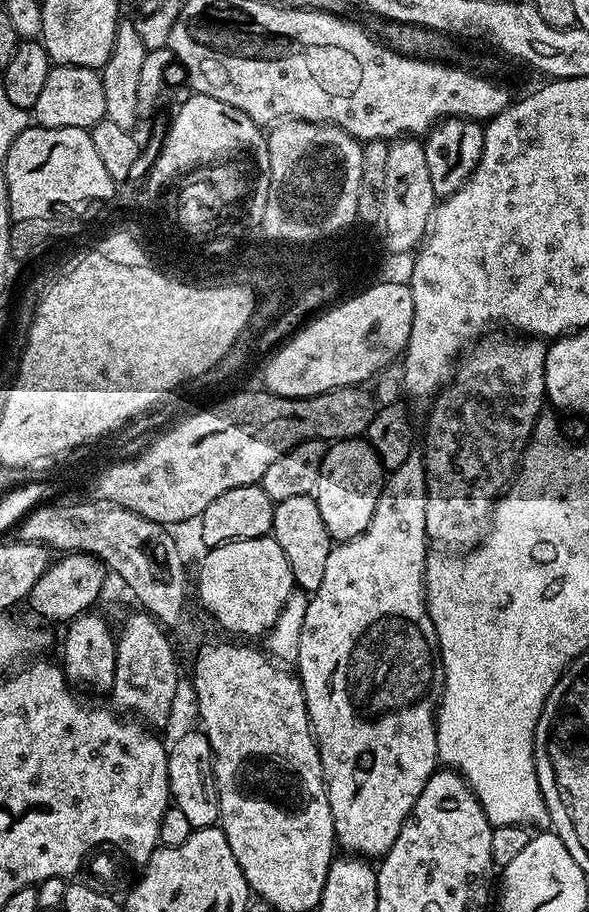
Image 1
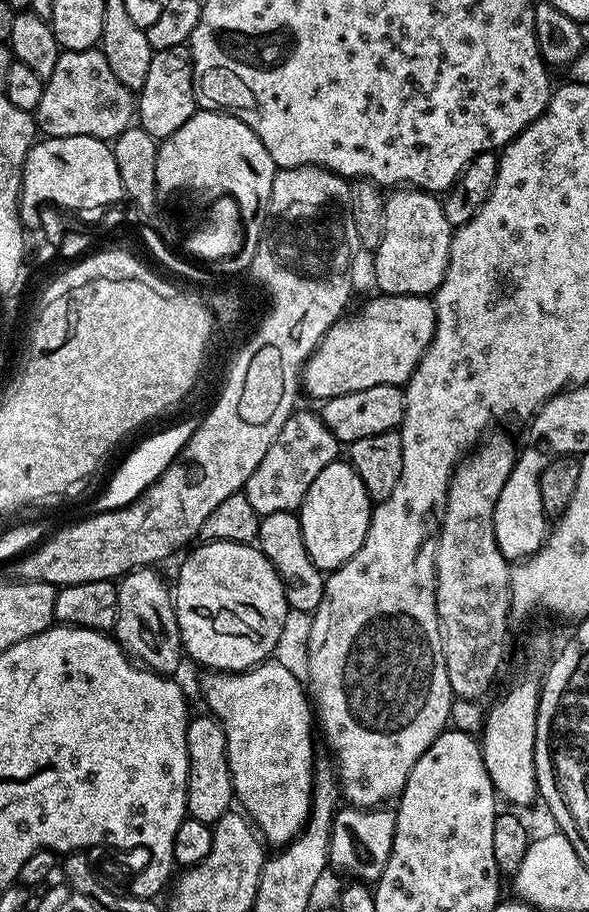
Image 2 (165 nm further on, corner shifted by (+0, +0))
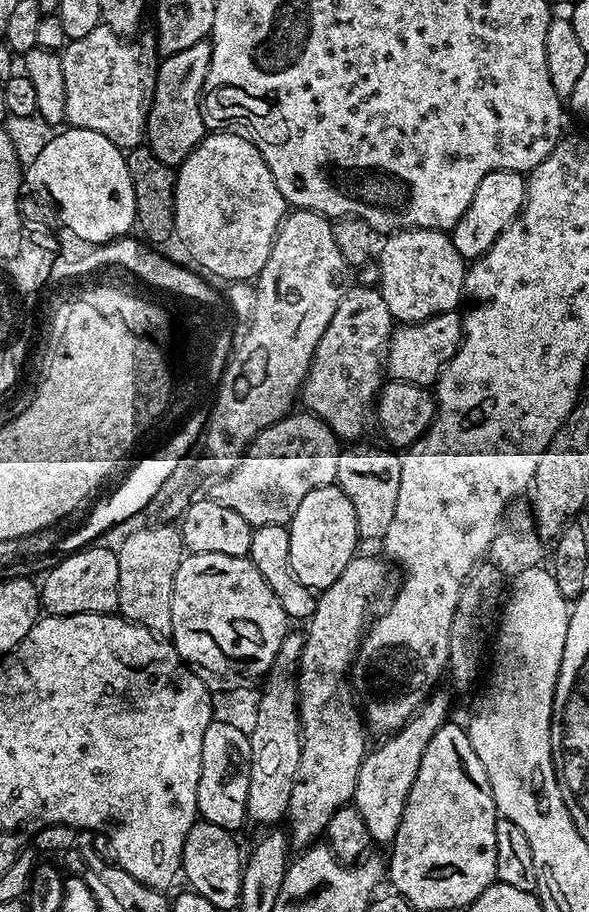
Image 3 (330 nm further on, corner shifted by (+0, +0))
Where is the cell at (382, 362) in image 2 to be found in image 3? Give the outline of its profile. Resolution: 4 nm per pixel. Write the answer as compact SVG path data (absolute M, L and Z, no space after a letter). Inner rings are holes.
M459 311L438 314L417 324L405 324L393 331L386 345L386 372L391 379L421 386L435 385L440 371L454 358L464 336L464 322Z

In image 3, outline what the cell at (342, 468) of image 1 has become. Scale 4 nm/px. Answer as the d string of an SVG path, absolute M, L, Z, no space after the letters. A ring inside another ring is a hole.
M335 484L310 490L298 505L292 523L287 525L290 534L290 566L302 586L323 590L338 579L338 574L357 555L356 515L350 498Z

